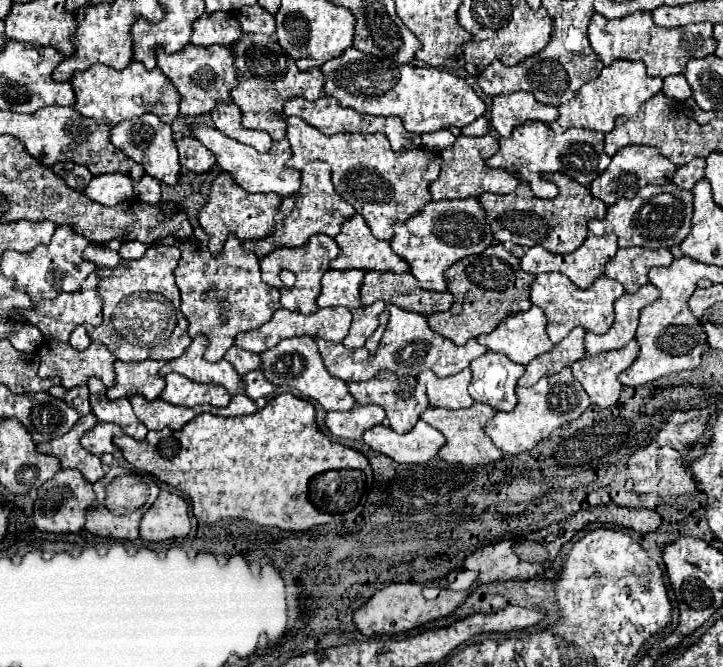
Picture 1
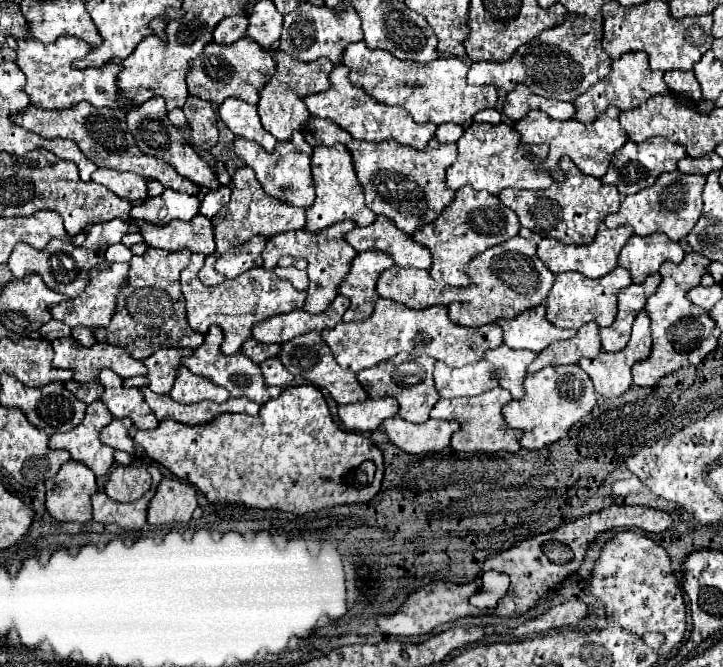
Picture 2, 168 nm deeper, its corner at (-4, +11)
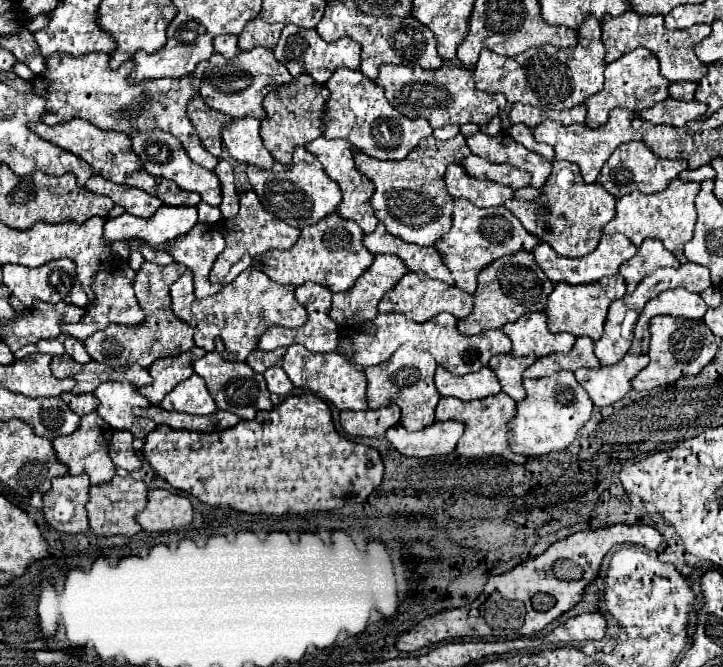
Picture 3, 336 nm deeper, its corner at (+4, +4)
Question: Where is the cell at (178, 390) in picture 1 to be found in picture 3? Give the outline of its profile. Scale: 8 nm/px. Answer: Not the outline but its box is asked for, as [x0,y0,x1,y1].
[159,374,217,414]

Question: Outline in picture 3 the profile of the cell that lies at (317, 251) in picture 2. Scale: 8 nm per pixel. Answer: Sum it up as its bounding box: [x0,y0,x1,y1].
[253,214,375,292]

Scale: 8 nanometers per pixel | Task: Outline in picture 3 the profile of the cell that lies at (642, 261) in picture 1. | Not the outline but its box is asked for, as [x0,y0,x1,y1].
[621,238,681,294]

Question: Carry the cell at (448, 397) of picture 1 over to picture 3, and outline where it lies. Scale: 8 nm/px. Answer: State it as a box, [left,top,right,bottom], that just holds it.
[435,366,501,400]

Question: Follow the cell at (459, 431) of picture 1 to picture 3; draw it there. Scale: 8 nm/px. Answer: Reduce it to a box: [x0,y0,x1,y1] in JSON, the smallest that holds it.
[435,392,527,464]

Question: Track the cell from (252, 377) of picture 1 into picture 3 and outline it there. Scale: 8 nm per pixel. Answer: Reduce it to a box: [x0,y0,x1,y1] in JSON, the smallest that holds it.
[265,366,293,396]

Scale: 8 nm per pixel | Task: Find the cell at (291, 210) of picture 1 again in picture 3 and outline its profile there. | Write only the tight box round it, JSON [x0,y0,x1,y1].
[305,138,379,234]

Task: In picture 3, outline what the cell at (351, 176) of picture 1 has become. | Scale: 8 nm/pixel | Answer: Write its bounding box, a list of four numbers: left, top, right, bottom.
[355,134,529,246]

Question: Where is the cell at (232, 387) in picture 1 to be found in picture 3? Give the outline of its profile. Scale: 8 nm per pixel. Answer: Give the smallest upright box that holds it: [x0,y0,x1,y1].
[193,340,273,420]

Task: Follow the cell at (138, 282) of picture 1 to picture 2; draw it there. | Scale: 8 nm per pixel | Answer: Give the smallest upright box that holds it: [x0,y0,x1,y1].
[93,247,203,361]

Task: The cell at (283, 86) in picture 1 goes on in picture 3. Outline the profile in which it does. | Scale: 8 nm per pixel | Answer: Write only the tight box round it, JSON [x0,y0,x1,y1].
[261,76,329,164]

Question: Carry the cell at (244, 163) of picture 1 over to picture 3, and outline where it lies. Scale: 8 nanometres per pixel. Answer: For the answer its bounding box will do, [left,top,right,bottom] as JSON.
[247,148,341,228]

